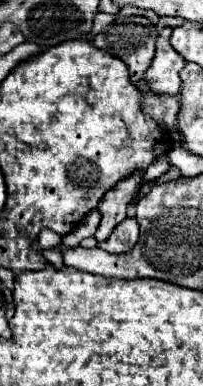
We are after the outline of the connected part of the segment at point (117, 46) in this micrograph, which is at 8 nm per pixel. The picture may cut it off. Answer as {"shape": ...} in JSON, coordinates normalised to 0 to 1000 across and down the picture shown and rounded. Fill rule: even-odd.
{"shape":[[[576,44],[478,85],[458,117],[586,148],[635,174],[635,199],[685,215],[714,179],[744,168],[764,137],[773,75],[744,54],[704,44]]]}

